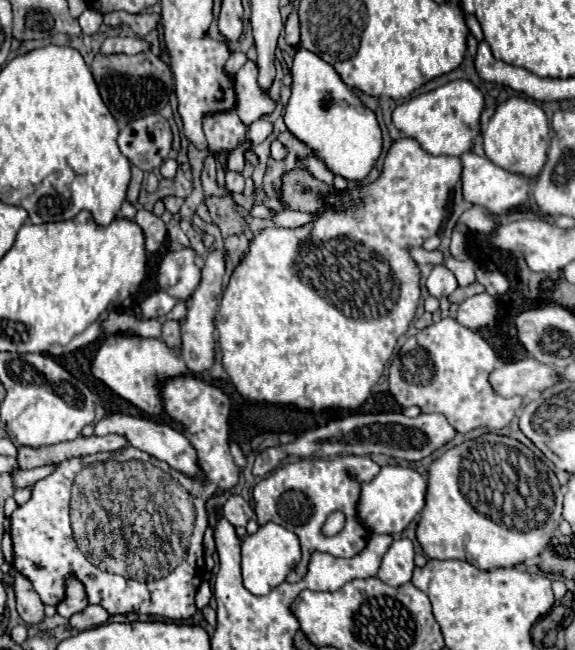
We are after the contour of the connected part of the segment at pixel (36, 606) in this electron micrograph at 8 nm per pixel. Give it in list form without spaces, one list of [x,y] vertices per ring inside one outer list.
[[[24,575],[14,577],[14,593],[16,593],[16,607],[20,617],[26,625],[38,625],[44,621],[44,603],[40,601],[40,595],[34,591],[30,579]]]

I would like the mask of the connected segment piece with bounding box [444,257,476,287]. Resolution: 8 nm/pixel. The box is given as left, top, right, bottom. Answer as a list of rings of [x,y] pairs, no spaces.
[[[450,257],[444,265],[454,273],[454,277],[456,277],[460,287],[468,287],[468,285],[472,285],[476,281],[474,263],[472,261],[456,261],[456,259]]]

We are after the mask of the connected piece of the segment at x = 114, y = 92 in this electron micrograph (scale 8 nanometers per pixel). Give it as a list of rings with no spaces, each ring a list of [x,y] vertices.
[[[150,51],[128,57],[128,55],[96,55],[92,61],[92,75],[98,83],[104,105],[116,117],[118,125],[130,123],[140,115],[158,113],[166,103],[172,91],[172,71],[170,67]]]

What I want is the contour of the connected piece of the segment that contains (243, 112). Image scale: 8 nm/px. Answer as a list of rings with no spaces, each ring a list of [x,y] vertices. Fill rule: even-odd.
[[[246,61],[234,77],[236,87],[236,111],[242,123],[258,121],[260,117],[276,109],[276,101],[266,89],[258,85],[258,67],[254,61]]]

